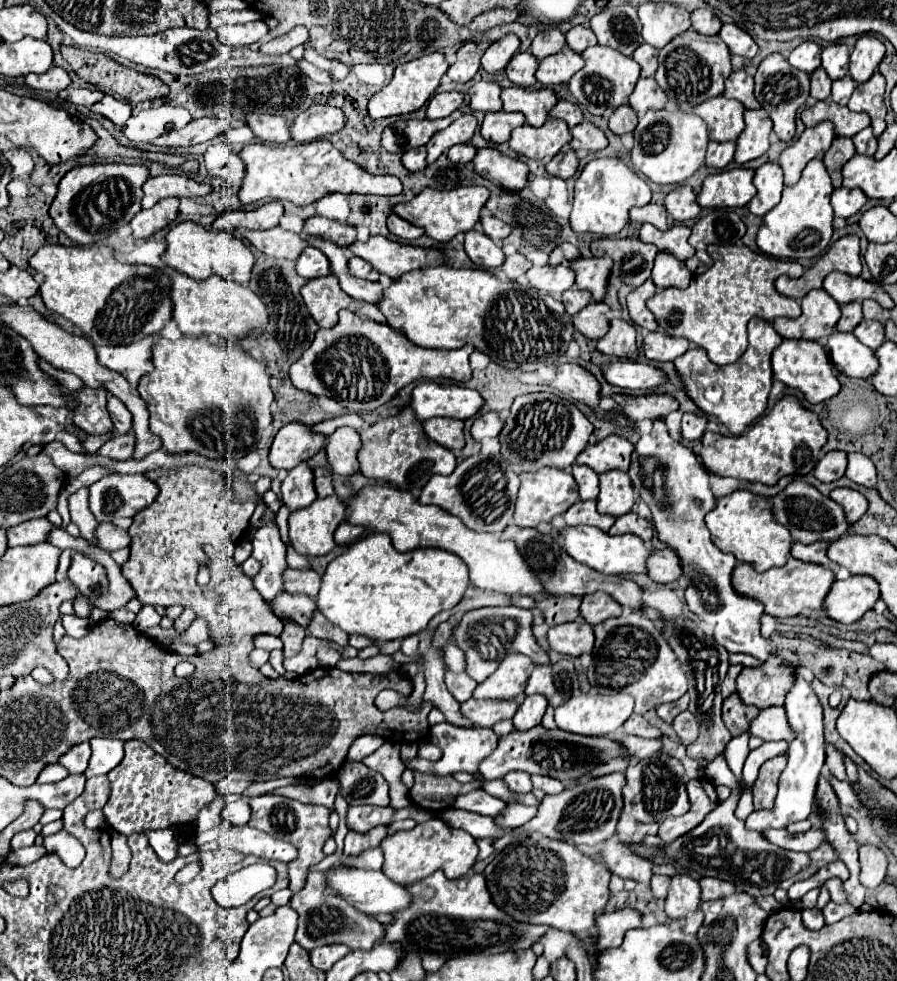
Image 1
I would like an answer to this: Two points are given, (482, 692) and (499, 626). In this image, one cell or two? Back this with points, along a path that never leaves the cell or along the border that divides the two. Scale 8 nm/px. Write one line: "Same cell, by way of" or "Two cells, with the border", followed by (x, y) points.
Two cells, with the border (479, 684), (483, 683), (494, 673), (504, 657), (514, 653), (527, 655), (534, 665)

